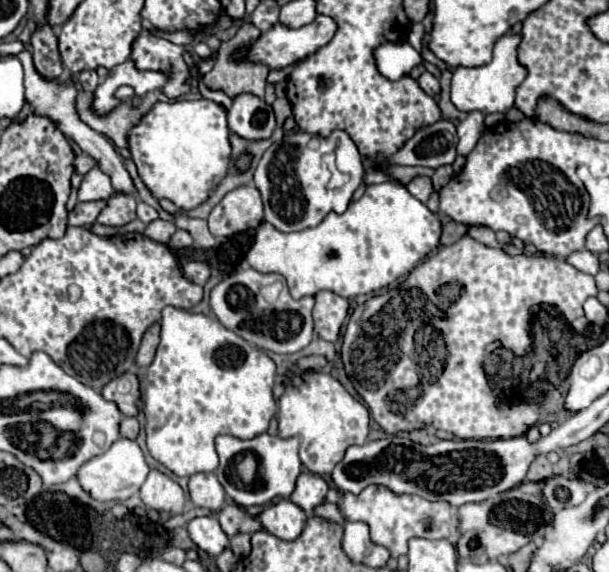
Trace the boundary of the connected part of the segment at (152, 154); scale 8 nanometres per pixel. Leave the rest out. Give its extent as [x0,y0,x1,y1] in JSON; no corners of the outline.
[130,99,232,209]

